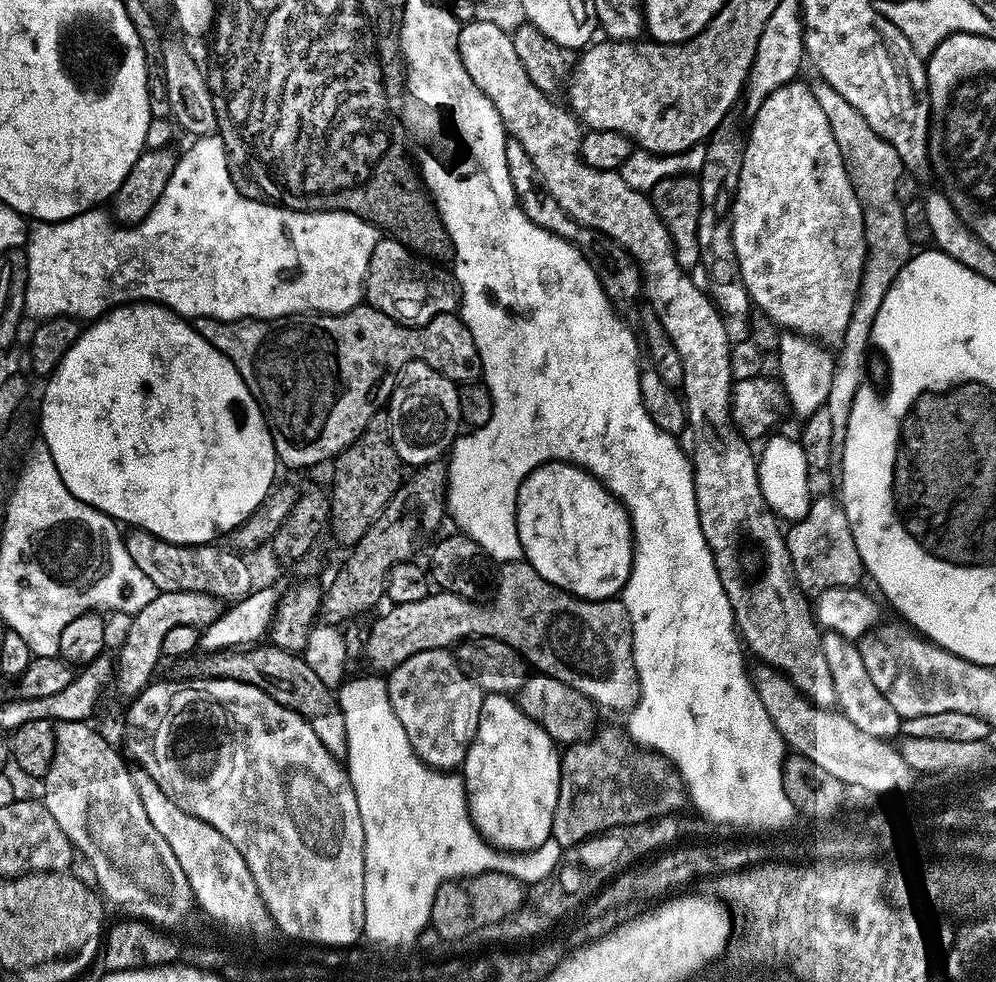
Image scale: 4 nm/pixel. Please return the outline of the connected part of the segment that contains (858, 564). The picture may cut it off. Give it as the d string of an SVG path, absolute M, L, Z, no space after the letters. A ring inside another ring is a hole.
M817 495L808 507L808 513L789 528L792 529L787 529L786 539L790 562L801 589L815 594L824 588L851 588L861 583L860 576L865 575L864 563L858 554L858 546L854 546L854 534L850 534L848 519L839 499Z

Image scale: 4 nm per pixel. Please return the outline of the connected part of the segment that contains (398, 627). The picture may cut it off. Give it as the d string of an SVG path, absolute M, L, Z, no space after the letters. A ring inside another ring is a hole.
M451 590L430 592L418 602L393 604L372 624L364 640L364 660L371 671L387 674L406 658L426 650L449 649L472 635L472 606L475 599L460 596ZM435 592L437 592L435 594Z

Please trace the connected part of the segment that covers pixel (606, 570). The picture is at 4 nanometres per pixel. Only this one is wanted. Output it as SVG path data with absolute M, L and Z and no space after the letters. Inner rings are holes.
M553 462L526 477L516 499L516 533L523 559L546 582L582 600L611 600L624 591L632 569L632 523L620 501L583 468Z

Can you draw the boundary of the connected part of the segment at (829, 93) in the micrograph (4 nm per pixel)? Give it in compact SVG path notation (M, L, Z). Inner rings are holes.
M819 78L813 80L814 82L811 81L810 84L812 93L814 98L818 98L818 106L822 106L822 111L826 113L826 122L830 122L830 130L834 130L834 142L838 142L838 150L842 150L842 162L846 166L848 177L858 194L858 202L862 206L864 233L868 247L854 314L850 314L850 322L844 331L844 339L838 345L840 353L837 351L834 356L836 369L834 370L834 378L830 382L830 394L826 405L830 414L830 423L834 425L833 445L840 446L843 445L844 431L850 422L850 410L854 406L854 394L858 394L861 384L865 383L866 380L864 363L868 360L868 348L870 352L872 327L874 326L874 318L878 318L878 306L882 306L882 298L886 298L886 290L890 290L890 286L894 286L894 278L898 278L898 274L908 265L914 247L907 240L906 222L903 220L904 204L902 199L900 200L899 194L896 193L900 188L902 165L894 146L890 146L890 142L883 140L868 125L866 118L862 118L862 114L858 114L858 110L854 110L854 106L850 106L850 102L846 102L846 98L842 98L842 94L838 94L838 90L834 90L834 86L830 86Z

